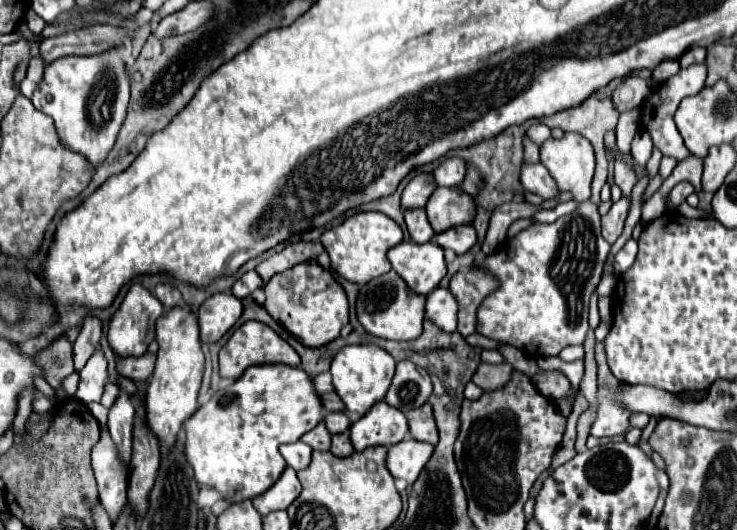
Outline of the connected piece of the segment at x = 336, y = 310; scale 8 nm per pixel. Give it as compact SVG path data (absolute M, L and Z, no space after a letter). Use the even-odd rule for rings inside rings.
M305 262L289 272L273 276L273 280L265 284L265 296L265 310L293 336L297 336L301 344L309 344L309 348L329 344L349 322L349 302L345 290L331 276L331 272L321 268L317 262Z

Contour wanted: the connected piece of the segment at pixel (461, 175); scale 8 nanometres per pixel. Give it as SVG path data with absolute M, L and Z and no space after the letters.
M447 158L445 162L441 162L433 170L433 176L435 176L437 186L453 188L453 186L459 186L465 180L465 172L467 172L467 168L465 168L463 160L459 160L459 158Z

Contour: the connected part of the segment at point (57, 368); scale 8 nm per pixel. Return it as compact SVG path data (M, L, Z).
M61 336L49 348L39 352L35 358L37 358L37 364L45 368L45 380L55 388L57 400L63 402L67 398L67 392L63 390L61 384L69 374L73 374L73 354L71 354L69 340Z

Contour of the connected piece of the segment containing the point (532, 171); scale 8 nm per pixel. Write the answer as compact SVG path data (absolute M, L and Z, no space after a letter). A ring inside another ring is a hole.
M523 164L521 184L527 192L533 192L545 200L551 200L559 194L557 182L551 178L549 170L543 164Z

